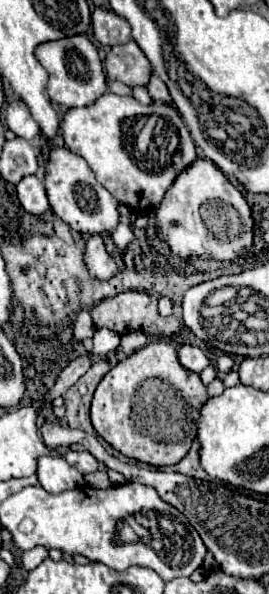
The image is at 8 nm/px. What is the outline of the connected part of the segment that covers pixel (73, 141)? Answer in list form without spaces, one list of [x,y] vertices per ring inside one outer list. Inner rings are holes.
[[[107,92],[105,96],[101,96],[101,100],[97,100],[89,108],[71,108],[71,110],[67,110],[65,116],[63,116],[63,120],[61,120],[61,134],[63,134],[65,146],[73,154],[85,158],[85,162],[97,174],[97,180],[121,204],[125,204],[133,212],[151,212],[151,210],[155,210],[161,204],[165,192],[175,182],[175,178],[195,158],[195,142],[193,142],[187,126],[183,124],[181,116],[177,114],[177,110],[171,104],[163,104],[163,102],[141,104],[133,96],[117,96],[117,94],[111,94],[111,92]],[[151,114],[159,114],[159,116],[171,120],[171,124],[177,126],[177,130],[179,130],[179,148],[171,156],[171,160],[165,160],[165,164],[157,164],[153,168],[153,172],[141,172],[141,168],[131,160],[131,156],[127,154],[127,150],[123,146],[121,124],[123,124],[125,118],[151,116]]]

